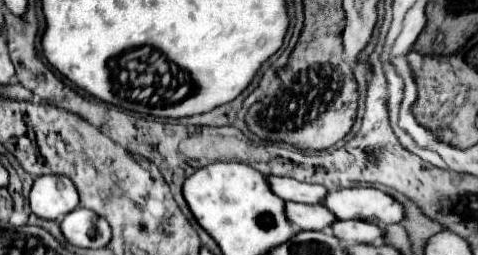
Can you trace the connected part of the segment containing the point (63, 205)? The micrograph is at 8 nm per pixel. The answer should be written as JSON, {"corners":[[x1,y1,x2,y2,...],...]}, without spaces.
{"corners":[[41,175,33,183,29,203,37,217,63,219,79,207,79,193,75,183,65,175]]}

